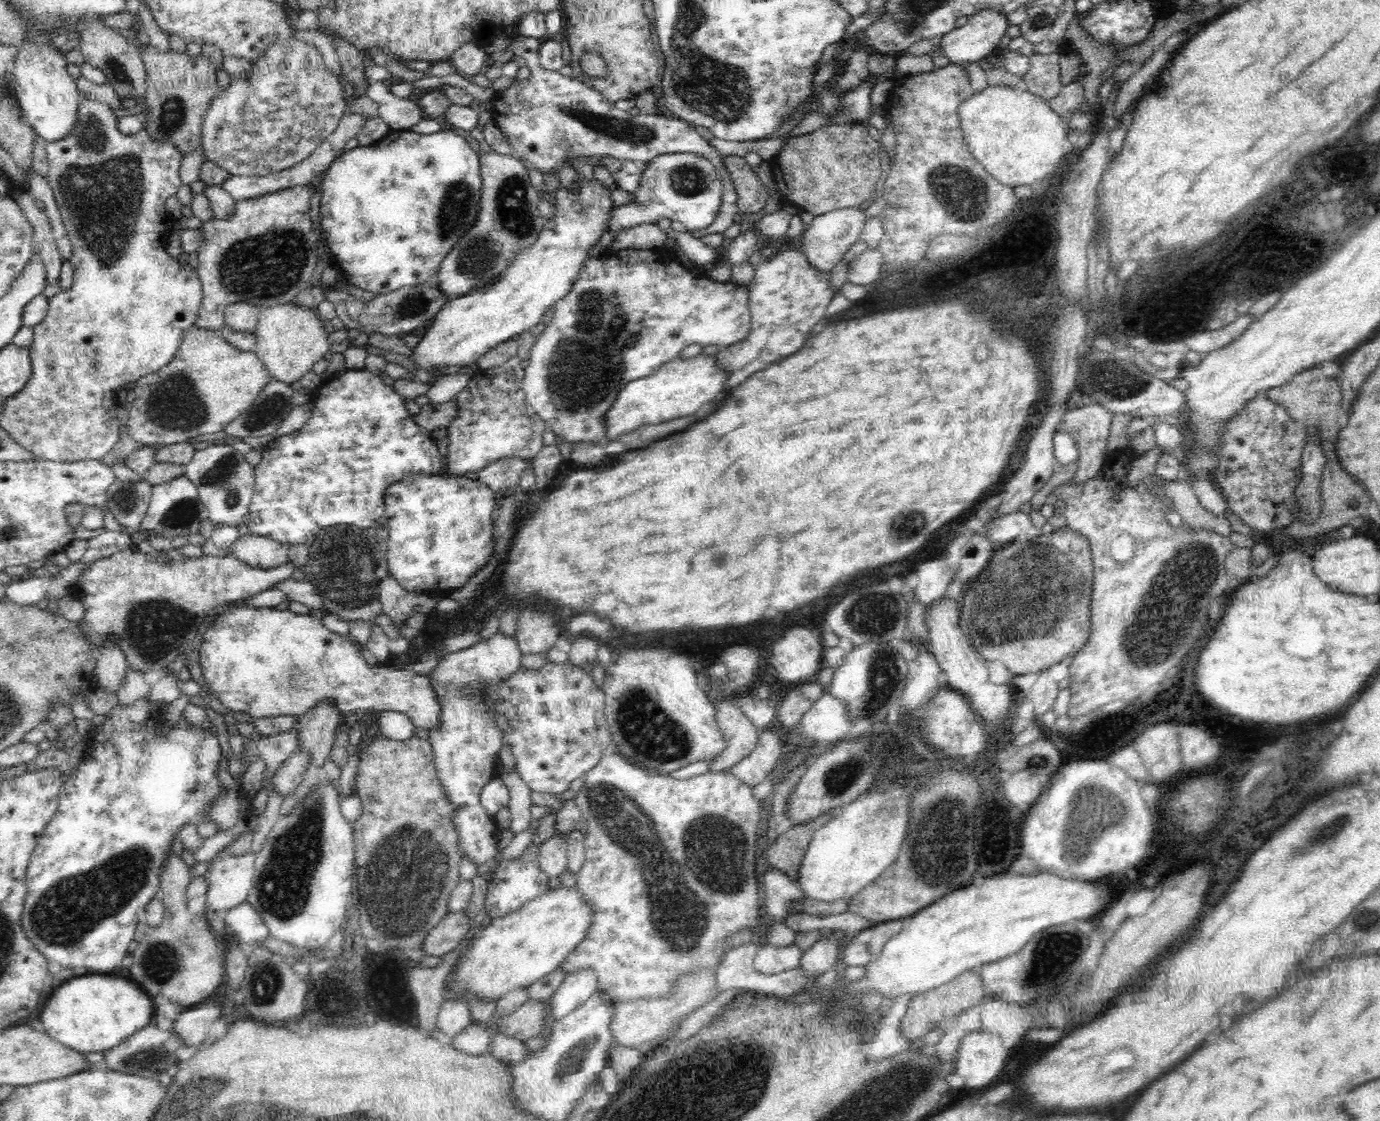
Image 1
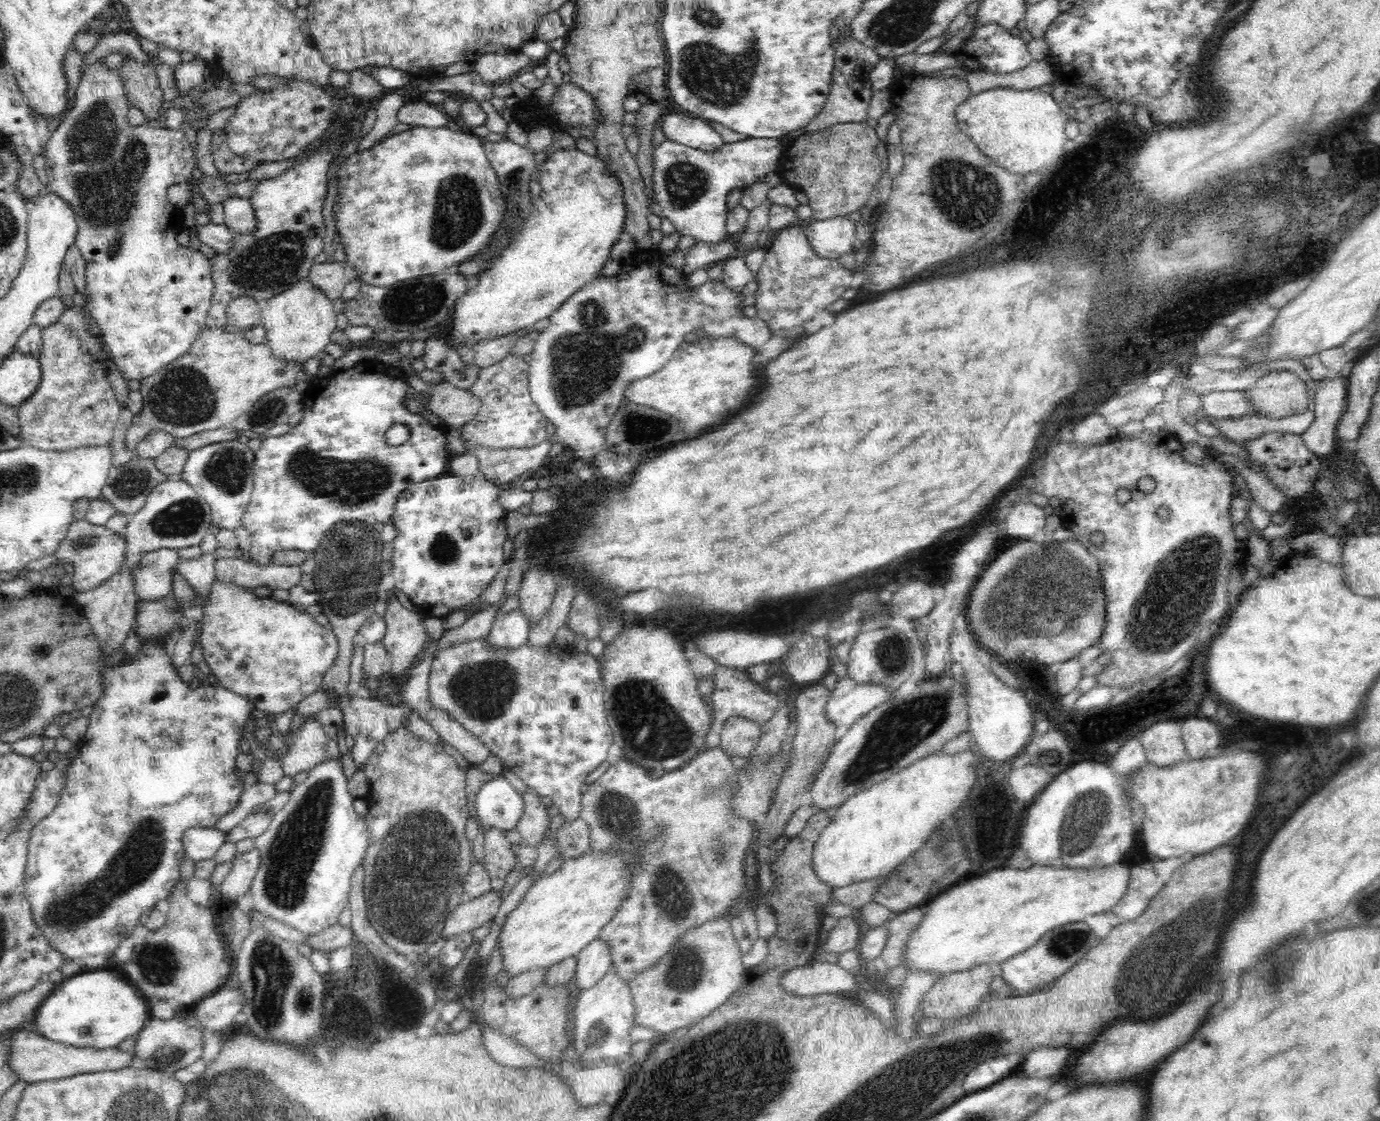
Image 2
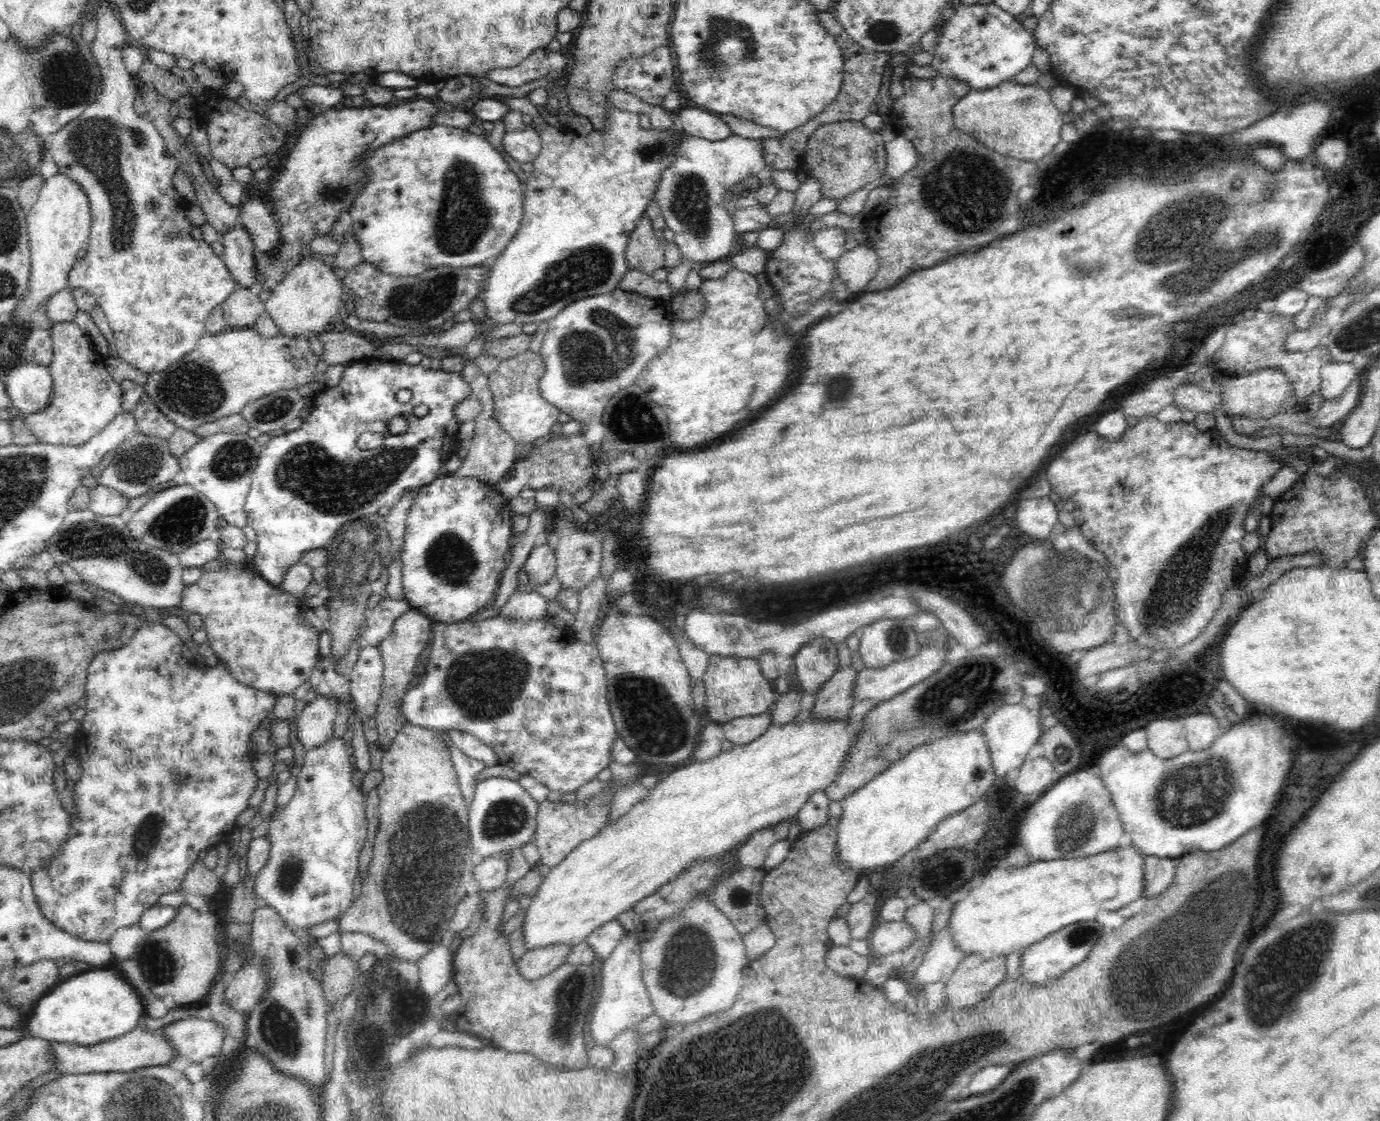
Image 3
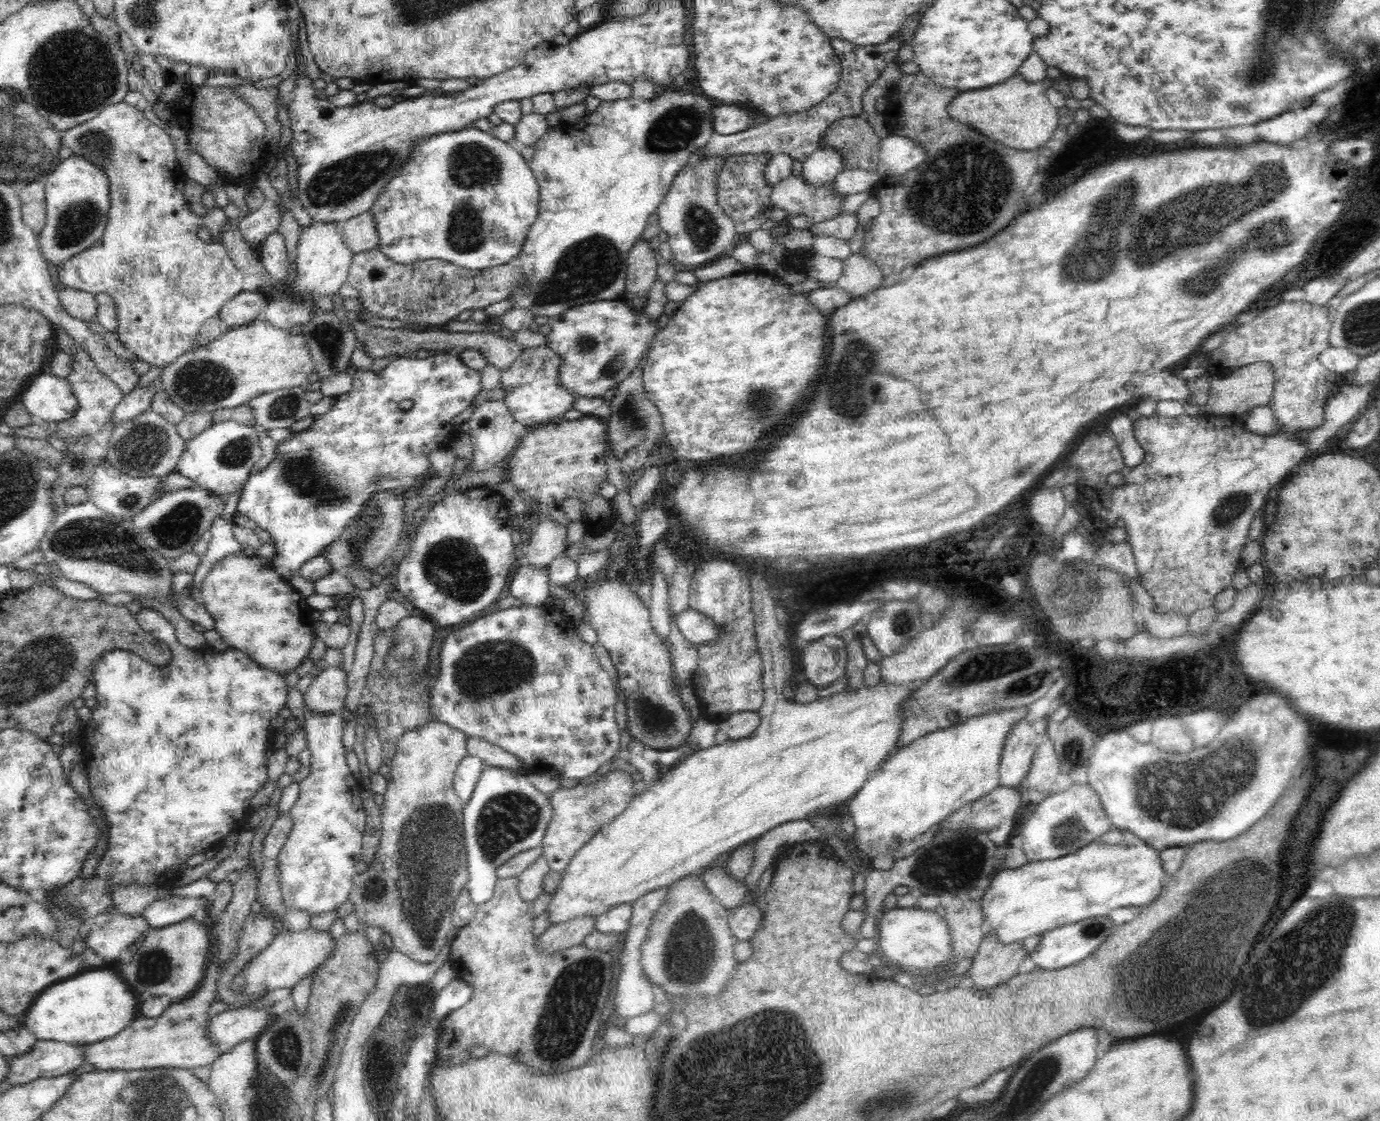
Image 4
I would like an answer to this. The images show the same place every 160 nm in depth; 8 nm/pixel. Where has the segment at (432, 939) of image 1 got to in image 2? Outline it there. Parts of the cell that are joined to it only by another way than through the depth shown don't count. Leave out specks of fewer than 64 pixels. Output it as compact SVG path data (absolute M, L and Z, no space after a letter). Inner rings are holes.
M490 890L478 898L457 905L454 912L446 917L441 936L448 940L450 936L484 926L494 918L502 900L501 891Z

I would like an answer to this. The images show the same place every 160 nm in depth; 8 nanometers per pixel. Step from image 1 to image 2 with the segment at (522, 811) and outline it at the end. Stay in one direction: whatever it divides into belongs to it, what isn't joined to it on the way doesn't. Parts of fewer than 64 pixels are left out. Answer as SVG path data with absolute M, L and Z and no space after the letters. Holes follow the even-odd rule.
M520 793L523 800L523 813L518 819L516 830L521 834L525 844L539 846L545 831L550 825L547 807L540 803L540 795L536 793Z

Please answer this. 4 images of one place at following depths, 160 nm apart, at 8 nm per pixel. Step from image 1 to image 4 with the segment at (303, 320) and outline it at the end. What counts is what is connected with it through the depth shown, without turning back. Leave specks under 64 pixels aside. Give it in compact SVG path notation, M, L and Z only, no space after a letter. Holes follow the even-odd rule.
M316 222L306 226L299 236L296 256L296 276L290 282L290 297L314 300L314 296L329 296L338 293L347 280L354 253L346 247L341 237L340 222Z

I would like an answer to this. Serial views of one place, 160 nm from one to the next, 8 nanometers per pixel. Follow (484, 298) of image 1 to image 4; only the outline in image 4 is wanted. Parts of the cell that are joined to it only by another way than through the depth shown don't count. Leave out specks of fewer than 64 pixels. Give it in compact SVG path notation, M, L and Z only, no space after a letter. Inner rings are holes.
M674 85L670 88L656 92L656 96L651 101L642 101L637 97L618 98L618 100L602 100L594 111L589 111L584 118L577 124L559 125L550 127L534 146L534 157L529 161L529 167L534 173L536 183L540 187L540 202L537 219L530 226L522 252L518 254L518 263L521 268L521 283L514 293L508 297L511 300L511 308L528 309L534 316L547 316L548 318L557 317L565 310L575 306L596 302L599 300L616 300L623 297L627 281L626 258L635 242L641 237L646 228L649 216L657 210L658 205L663 201L676 178L676 174L688 164L690 158L702 149L712 138L714 131L714 119L712 110L717 101L706 98L702 93L694 94L682 87L675 89Z

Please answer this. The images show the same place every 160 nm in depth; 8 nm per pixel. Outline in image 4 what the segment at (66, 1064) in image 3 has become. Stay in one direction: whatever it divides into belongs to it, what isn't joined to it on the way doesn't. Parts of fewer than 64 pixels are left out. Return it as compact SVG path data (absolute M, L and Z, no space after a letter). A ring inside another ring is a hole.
M214 944L210 948L210 966L204 970L204 978L198 990L184 1000L173 1002L158 1018L148 1018L139 1015L122 1032L115 1034L112 1038L89 1045L82 1045L85 1061L88 1066L96 1068L96 1071L106 1070L151 1070L158 1067L164 1069L196 1069L198 1066L210 1066L221 1054L221 1050L207 1036L205 1036L205 1024L210 1018L208 1010L210 1004L216 1001L216 980L219 976L219 962L217 961L217 952L219 946Z

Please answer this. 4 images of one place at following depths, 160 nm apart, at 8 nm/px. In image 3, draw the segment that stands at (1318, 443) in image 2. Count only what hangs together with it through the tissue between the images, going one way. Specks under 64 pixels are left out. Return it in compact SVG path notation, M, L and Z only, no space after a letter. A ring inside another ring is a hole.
M1328 362L1321 368L1321 387L1319 392L1326 400L1338 398L1350 382L1358 375L1358 369L1351 362Z

